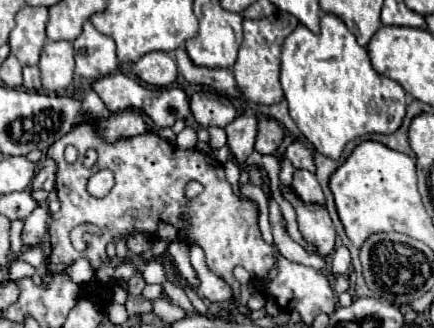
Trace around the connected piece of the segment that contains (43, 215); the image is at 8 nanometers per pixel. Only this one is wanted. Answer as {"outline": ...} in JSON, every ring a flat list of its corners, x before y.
{"outline":[[39,204,27,218,25,218,25,226,23,226,23,244,27,246,35,246,43,240,45,232,47,232,47,220,49,220,49,212,43,204]]}

